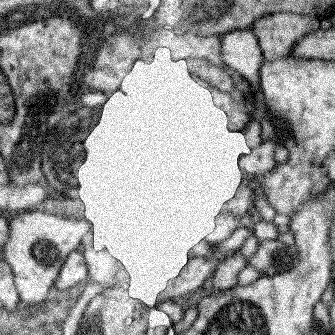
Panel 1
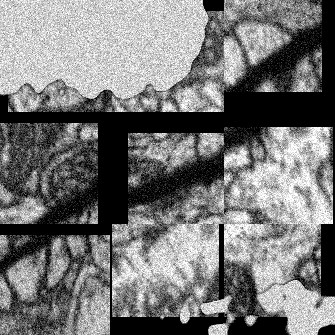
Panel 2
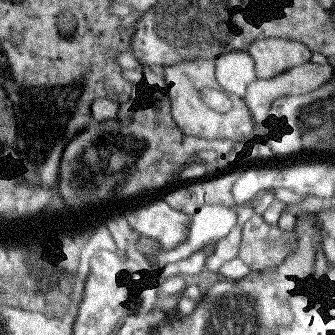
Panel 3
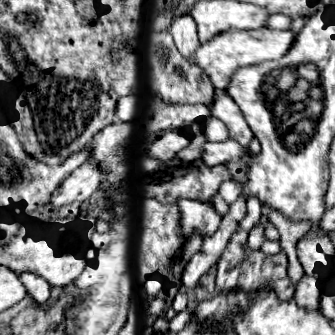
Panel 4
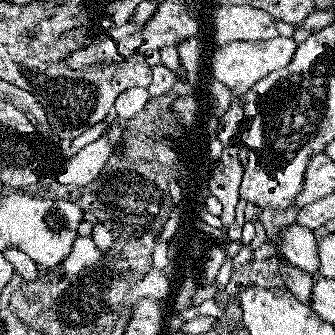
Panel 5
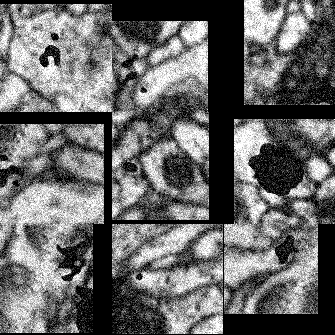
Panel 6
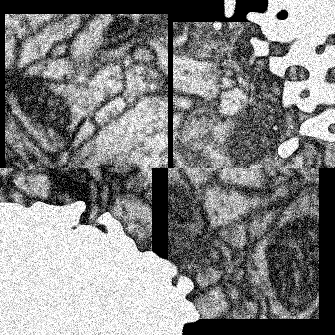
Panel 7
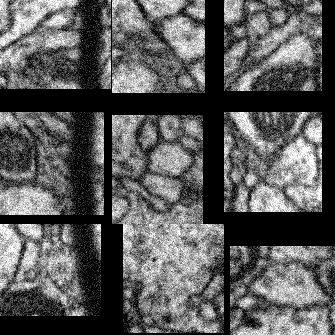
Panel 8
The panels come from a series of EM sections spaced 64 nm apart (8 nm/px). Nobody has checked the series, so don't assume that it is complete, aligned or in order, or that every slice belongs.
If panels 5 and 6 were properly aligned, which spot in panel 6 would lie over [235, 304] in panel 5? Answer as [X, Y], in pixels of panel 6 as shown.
[7, 205]

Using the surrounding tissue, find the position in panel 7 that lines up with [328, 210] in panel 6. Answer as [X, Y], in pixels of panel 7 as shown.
[33, 191]

